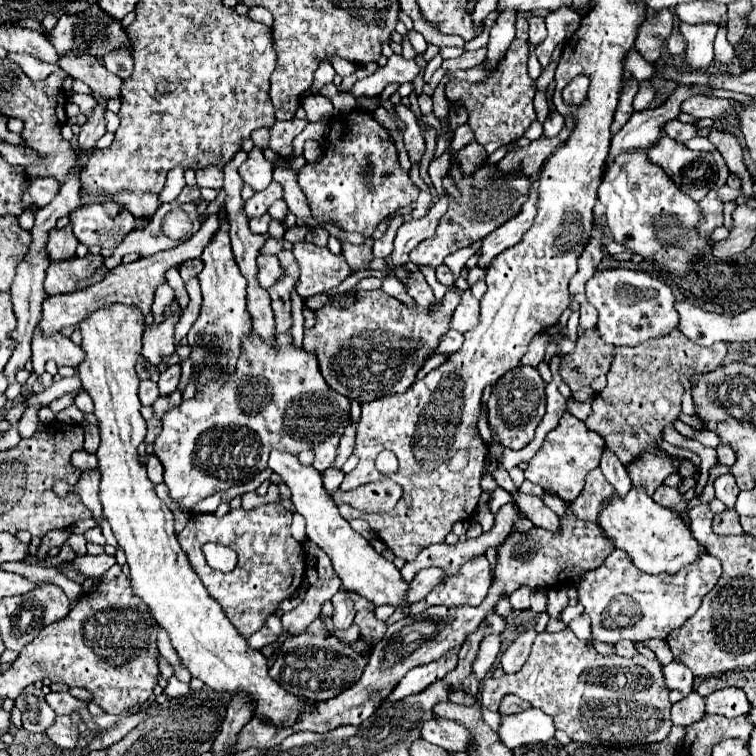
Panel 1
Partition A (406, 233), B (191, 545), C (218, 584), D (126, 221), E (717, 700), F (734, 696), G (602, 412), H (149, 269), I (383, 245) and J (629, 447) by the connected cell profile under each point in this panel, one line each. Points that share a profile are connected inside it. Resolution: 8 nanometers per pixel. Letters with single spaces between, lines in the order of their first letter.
A
B C
D
E F
G J
H
I

